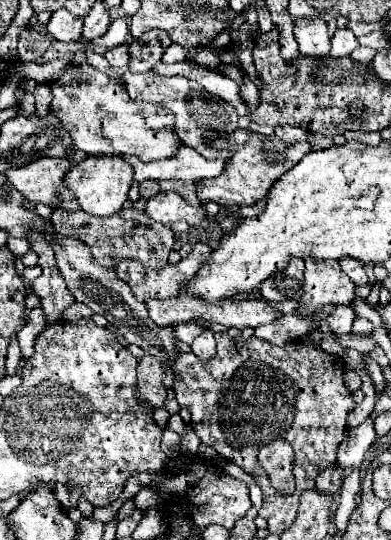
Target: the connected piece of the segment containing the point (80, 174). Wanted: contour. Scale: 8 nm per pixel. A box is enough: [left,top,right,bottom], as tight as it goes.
[64,156,132,216]

